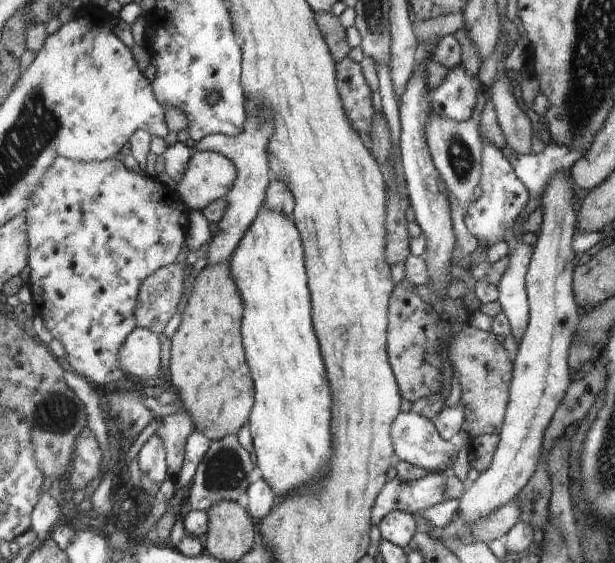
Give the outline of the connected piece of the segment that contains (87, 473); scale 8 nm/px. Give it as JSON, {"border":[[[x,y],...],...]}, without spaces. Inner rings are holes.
{"border":[[[87,427],[82,431],[82,435],[79,435],[77,441],[75,441],[75,461],[71,464],[69,470],[71,470],[71,477],[69,477],[69,484],[73,491],[84,490],[87,485],[93,480],[93,477],[99,475],[101,471],[101,459],[103,459],[103,453],[91,433],[91,429]]]}

